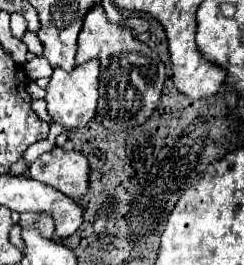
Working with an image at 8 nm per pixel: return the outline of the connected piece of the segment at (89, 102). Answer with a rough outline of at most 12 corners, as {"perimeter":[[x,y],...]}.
{"perimeter":[[97,61],[53,69],[47,113],[65,131],[95,117]]}

